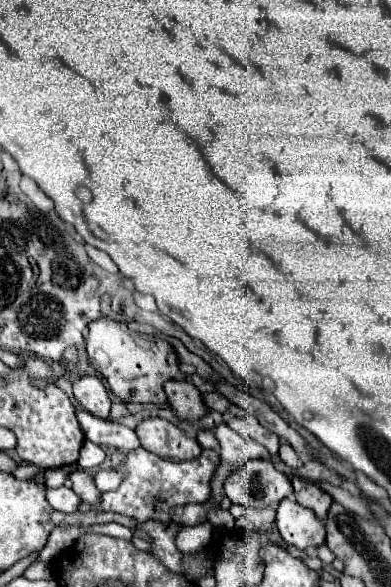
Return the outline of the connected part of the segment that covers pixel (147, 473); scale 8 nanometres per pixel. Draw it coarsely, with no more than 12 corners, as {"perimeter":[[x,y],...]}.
{"perimeter":[[143,448],[117,468],[125,480],[77,512],[137,522],[207,502],[219,454],[167,462]]}

